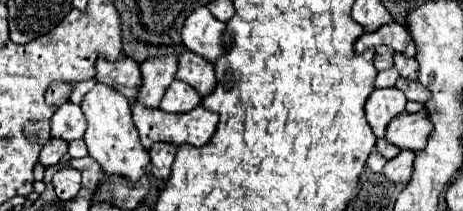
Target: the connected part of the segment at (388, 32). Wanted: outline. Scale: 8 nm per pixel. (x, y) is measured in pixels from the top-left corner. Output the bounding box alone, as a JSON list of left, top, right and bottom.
[356,23,416,57]

